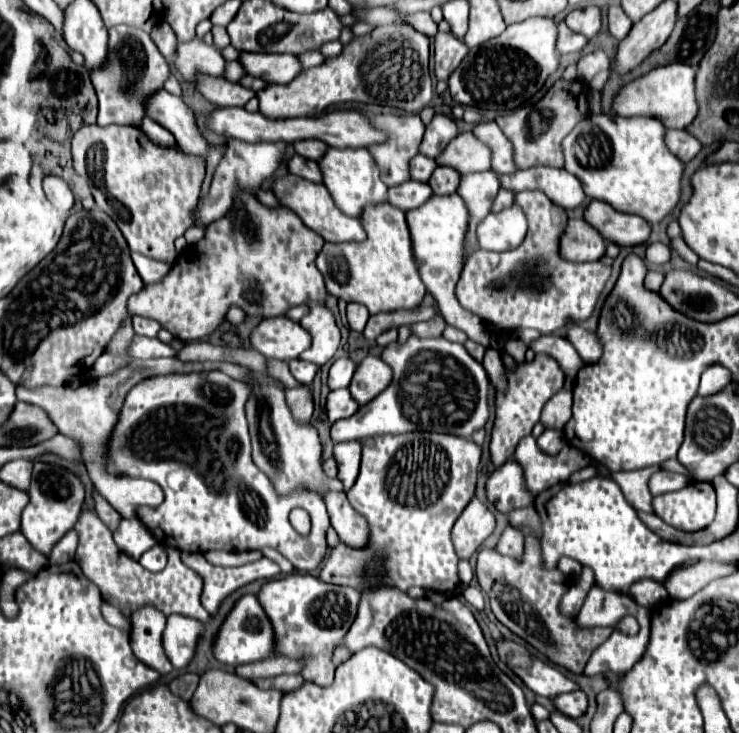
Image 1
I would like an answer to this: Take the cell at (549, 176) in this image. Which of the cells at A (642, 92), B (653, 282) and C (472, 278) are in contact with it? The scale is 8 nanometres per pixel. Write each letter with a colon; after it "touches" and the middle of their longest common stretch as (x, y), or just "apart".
A: apart
B: apart
C: touches (544, 194)

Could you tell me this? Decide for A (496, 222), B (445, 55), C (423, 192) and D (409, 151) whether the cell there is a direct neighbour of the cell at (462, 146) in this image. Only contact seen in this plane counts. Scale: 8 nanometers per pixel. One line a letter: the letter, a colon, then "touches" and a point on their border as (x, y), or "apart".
A: apart
B: apart
C: apart
D: apart

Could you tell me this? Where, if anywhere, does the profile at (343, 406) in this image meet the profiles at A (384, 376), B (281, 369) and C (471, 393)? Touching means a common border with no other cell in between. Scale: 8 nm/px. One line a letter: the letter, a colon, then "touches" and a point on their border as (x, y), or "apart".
A: touches (353, 397)
B: apart
C: touches (347, 416)

